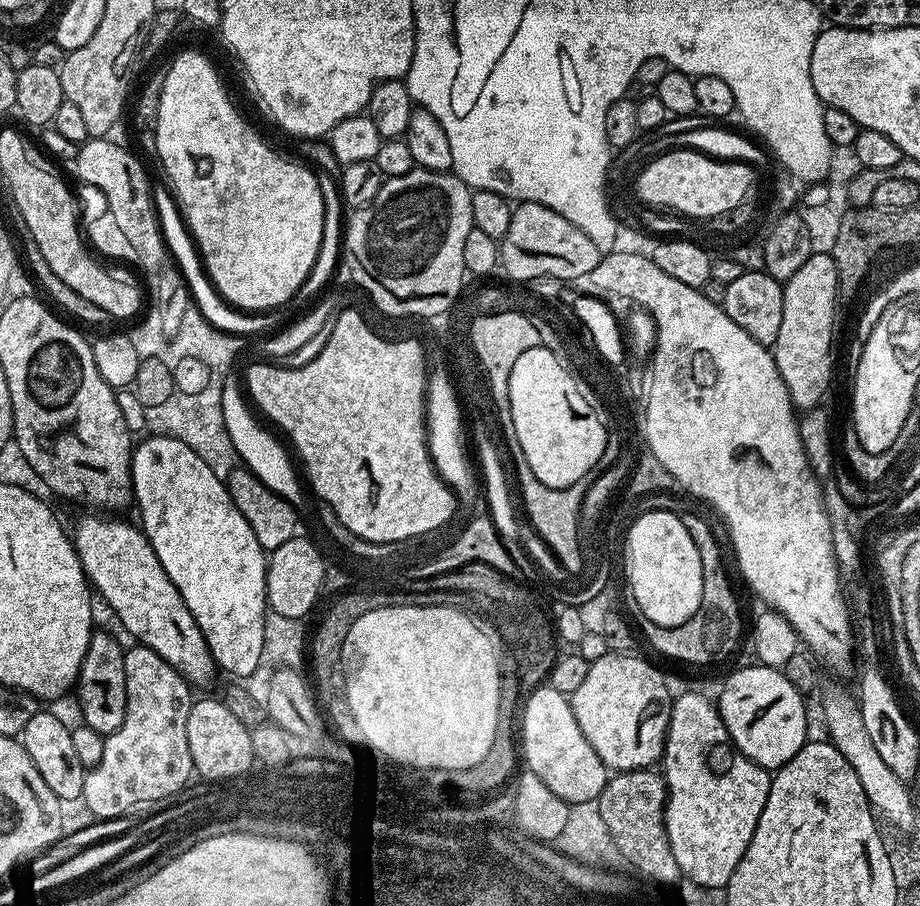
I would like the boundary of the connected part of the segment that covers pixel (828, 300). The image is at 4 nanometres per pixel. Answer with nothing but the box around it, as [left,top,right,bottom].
[774,250,839,410]

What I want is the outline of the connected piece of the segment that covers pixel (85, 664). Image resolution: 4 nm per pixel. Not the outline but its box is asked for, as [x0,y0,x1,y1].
[74,630,126,736]

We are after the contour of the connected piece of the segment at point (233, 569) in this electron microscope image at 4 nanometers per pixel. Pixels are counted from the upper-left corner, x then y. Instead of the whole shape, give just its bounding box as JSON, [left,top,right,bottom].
[132,434,268,678]

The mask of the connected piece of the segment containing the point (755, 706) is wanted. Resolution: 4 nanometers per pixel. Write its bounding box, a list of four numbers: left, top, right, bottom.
[718,663,809,770]

